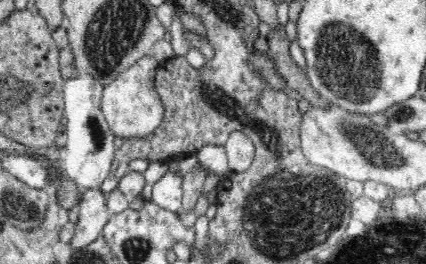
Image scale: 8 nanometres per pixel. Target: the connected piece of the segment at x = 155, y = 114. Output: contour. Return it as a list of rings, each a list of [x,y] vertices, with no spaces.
[[[144,53],[132,68],[119,74],[114,81],[108,82],[103,88],[104,93],[100,104],[102,114],[106,117],[106,123],[110,125],[110,131],[114,137],[121,139],[143,139],[154,133],[162,124],[163,105],[154,89],[156,82],[156,68],[159,62],[153,54]]]

